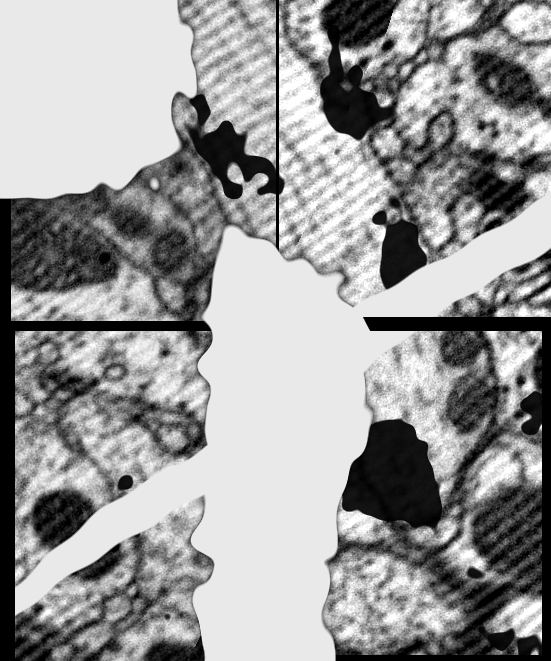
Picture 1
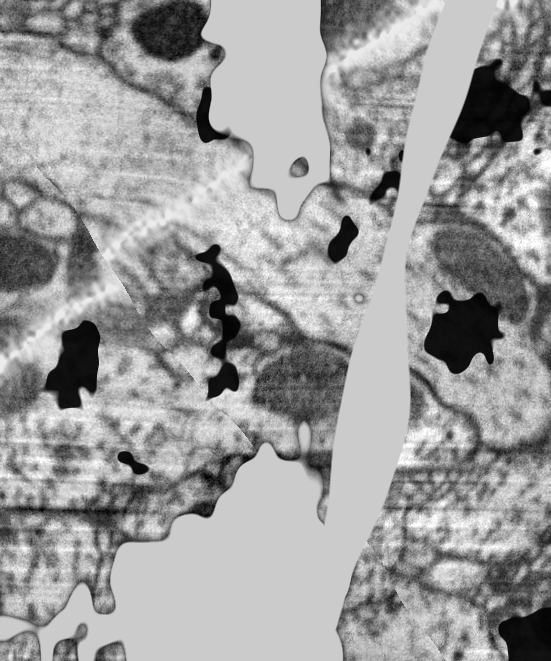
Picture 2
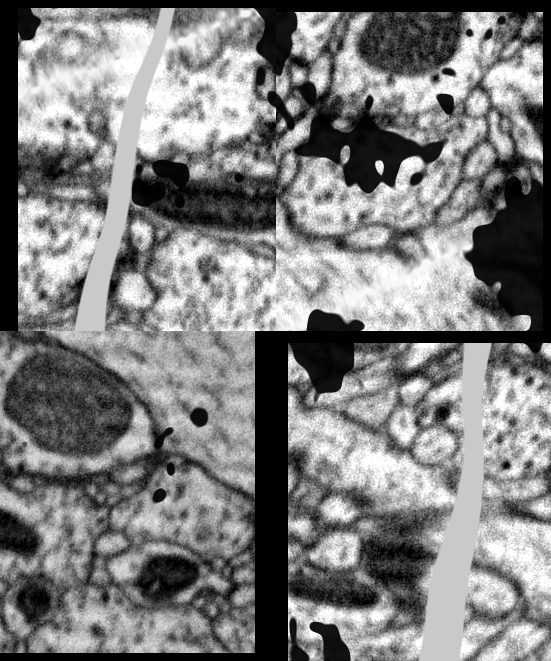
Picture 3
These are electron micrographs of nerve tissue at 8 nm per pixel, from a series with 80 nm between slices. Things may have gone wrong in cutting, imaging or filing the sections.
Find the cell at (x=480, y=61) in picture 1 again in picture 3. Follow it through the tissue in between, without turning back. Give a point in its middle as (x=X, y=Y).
(x=429, y=48)

